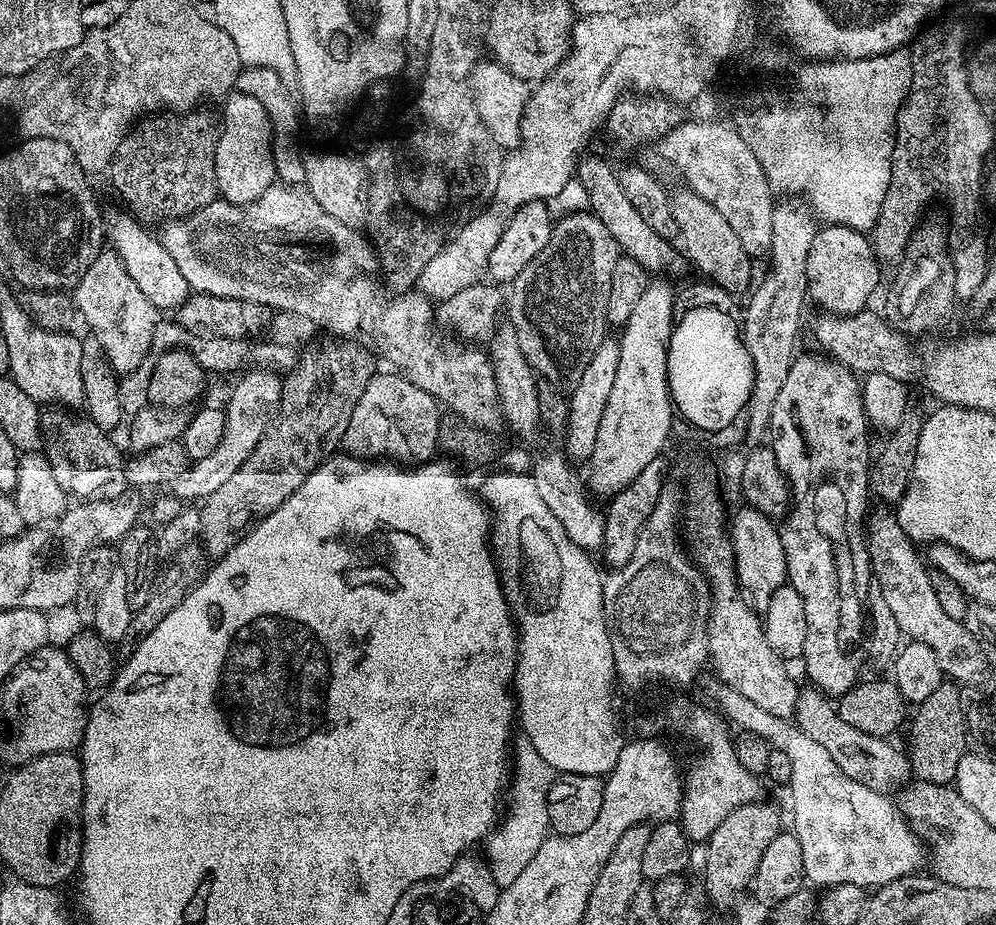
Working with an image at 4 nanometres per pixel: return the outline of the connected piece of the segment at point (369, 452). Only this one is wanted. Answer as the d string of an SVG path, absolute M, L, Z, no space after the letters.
M377 371L370 382L366 382L366 390L362 398L358 398L354 414L350 414L343 451L349 456L383 458L404 466L427 464L438 452L442 405L436 397L426 394L422 386L414 386L414 382L407 380L403 374L387 371Z

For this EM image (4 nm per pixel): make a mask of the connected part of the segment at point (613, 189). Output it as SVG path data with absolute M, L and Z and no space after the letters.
M585 155L578 164L578 184L584 187L584 192L588 195L587 207L592 215L599 218L602 226L610 230L614 242L620 247L621 253L634 258L641 264L649 274L664 274L671 264L676 264L682 260L681 253L672 249L671 239L665 238L661 233L655 232L650 226L650 222L642 219L642 214L634 210L634 205L630 203L630 198L622 190L617 169L611 168L600 156Z

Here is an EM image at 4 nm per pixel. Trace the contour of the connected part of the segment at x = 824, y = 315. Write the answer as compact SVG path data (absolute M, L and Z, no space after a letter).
M821 311L816 320L817 340L829 351L829 355L853 373L885 372L899 380L911 381L912 348L908 345L909 337L872 311L855 312L852 316L836 316L833 312Z

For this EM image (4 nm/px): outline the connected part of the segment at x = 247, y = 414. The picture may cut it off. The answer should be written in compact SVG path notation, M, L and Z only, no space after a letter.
M260 371L264 372L250 372L233 386L232 397L226 403L226 430L222 434L222 442L218 442L216 449L206 454L206 458L191 461L182 474L172 479L171 495L182 502L202 502L214 494L214 490L219 490L234 474L234 470L238 470L238 466L242 466L242 462L254 454L254 446L258 446L280 406L282 387L281 377L275 371Z

